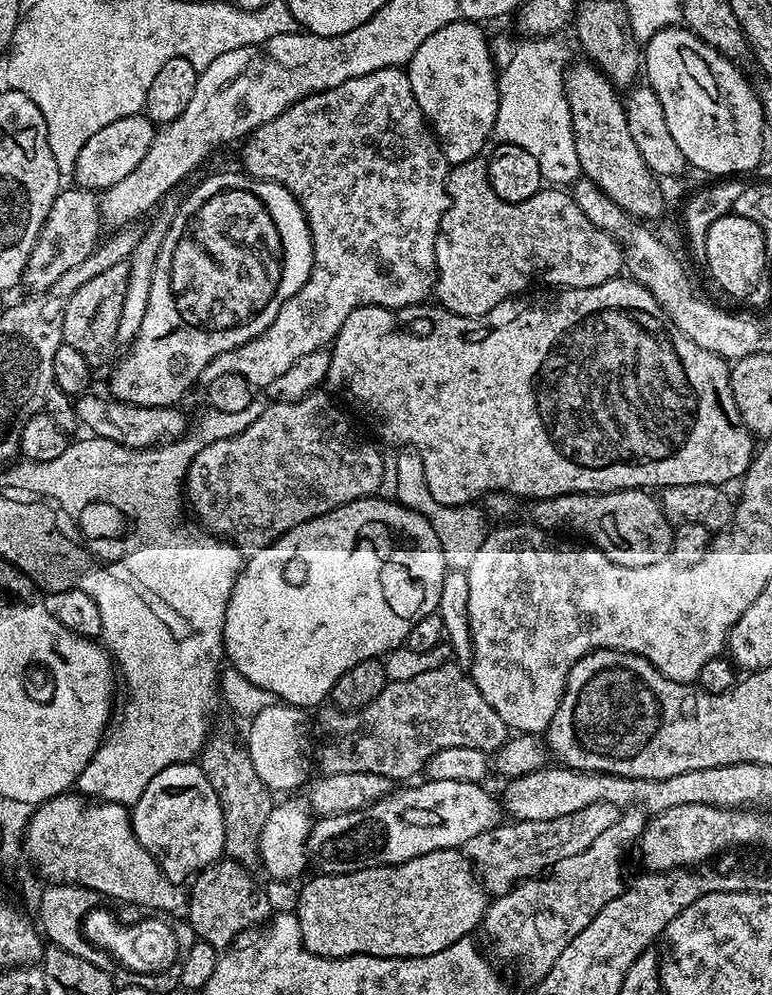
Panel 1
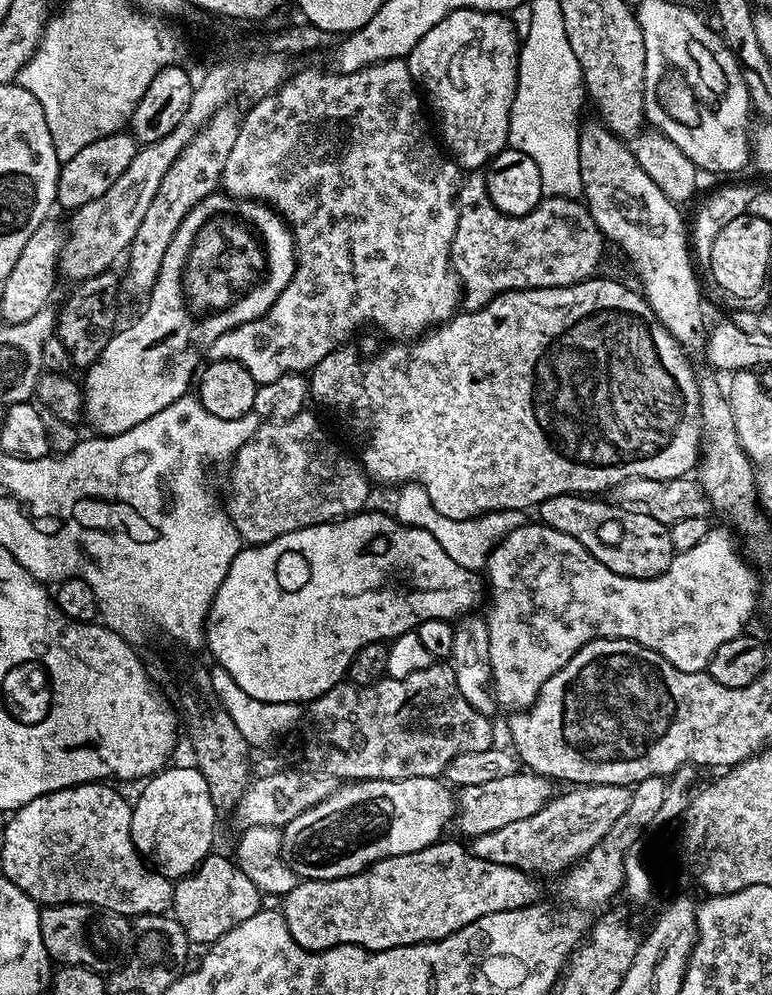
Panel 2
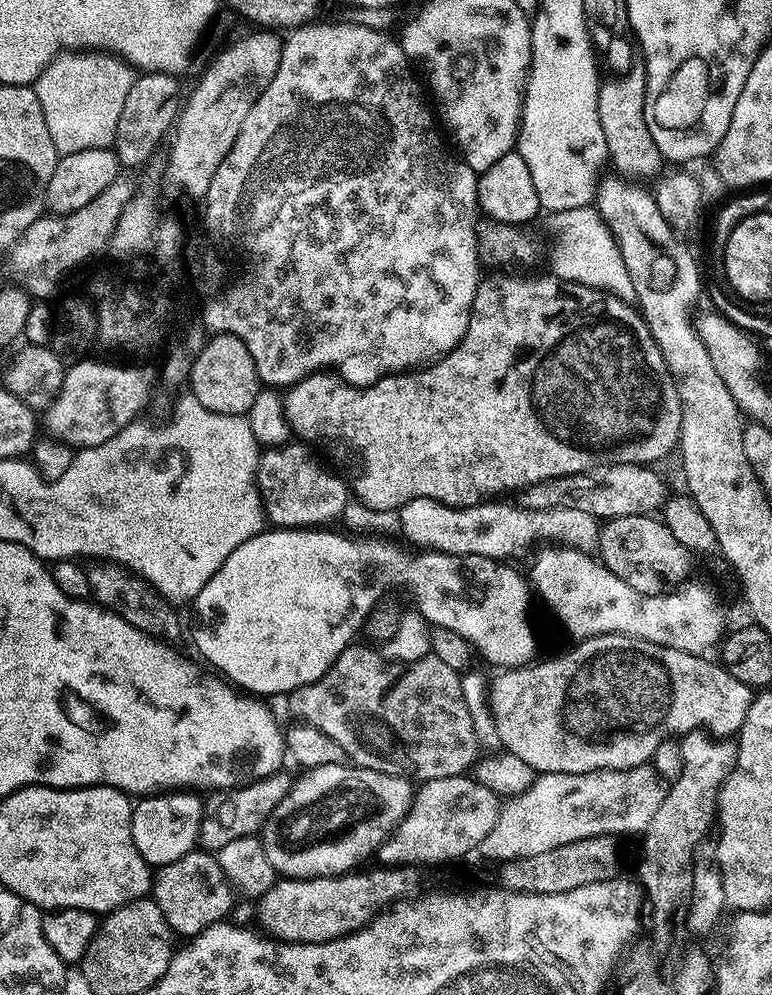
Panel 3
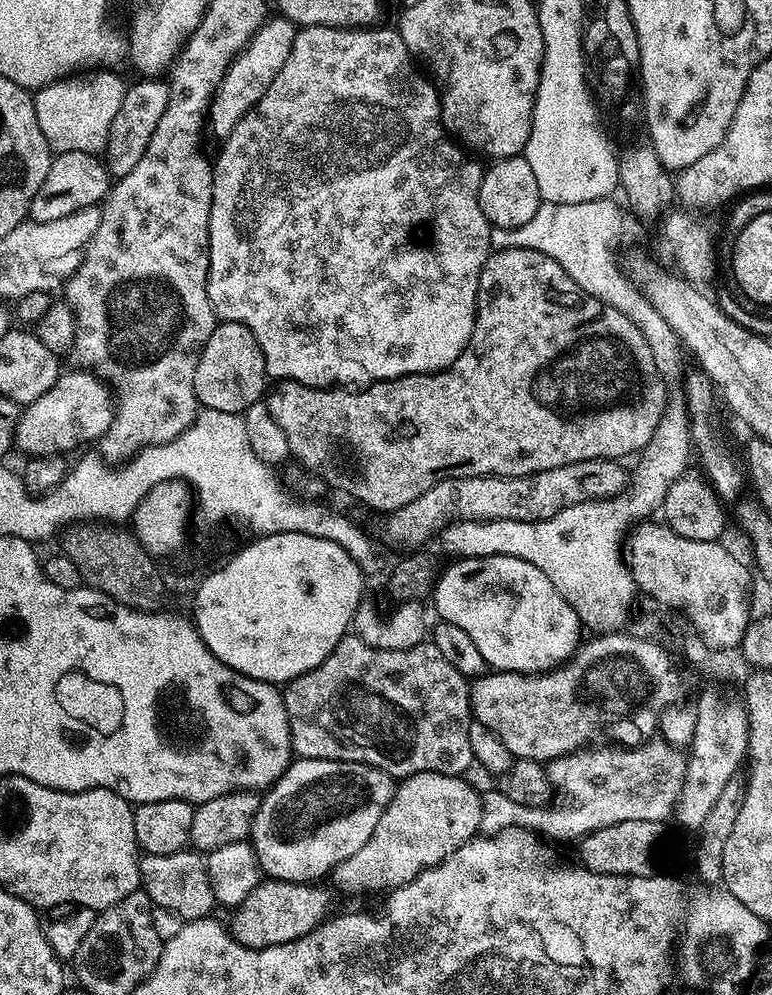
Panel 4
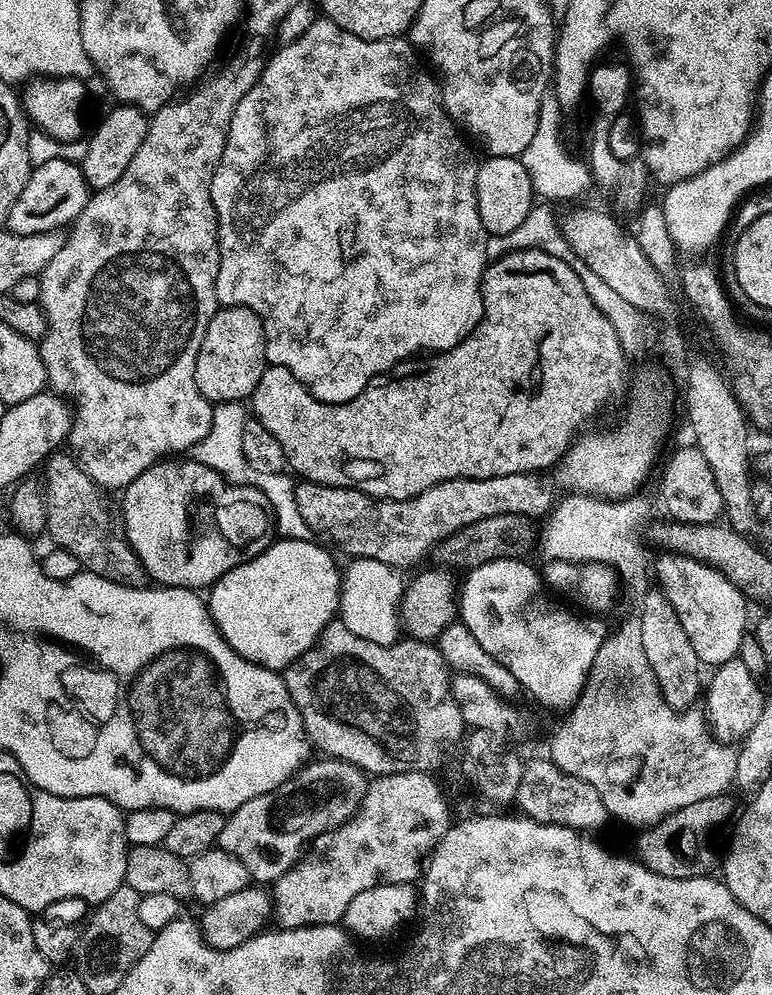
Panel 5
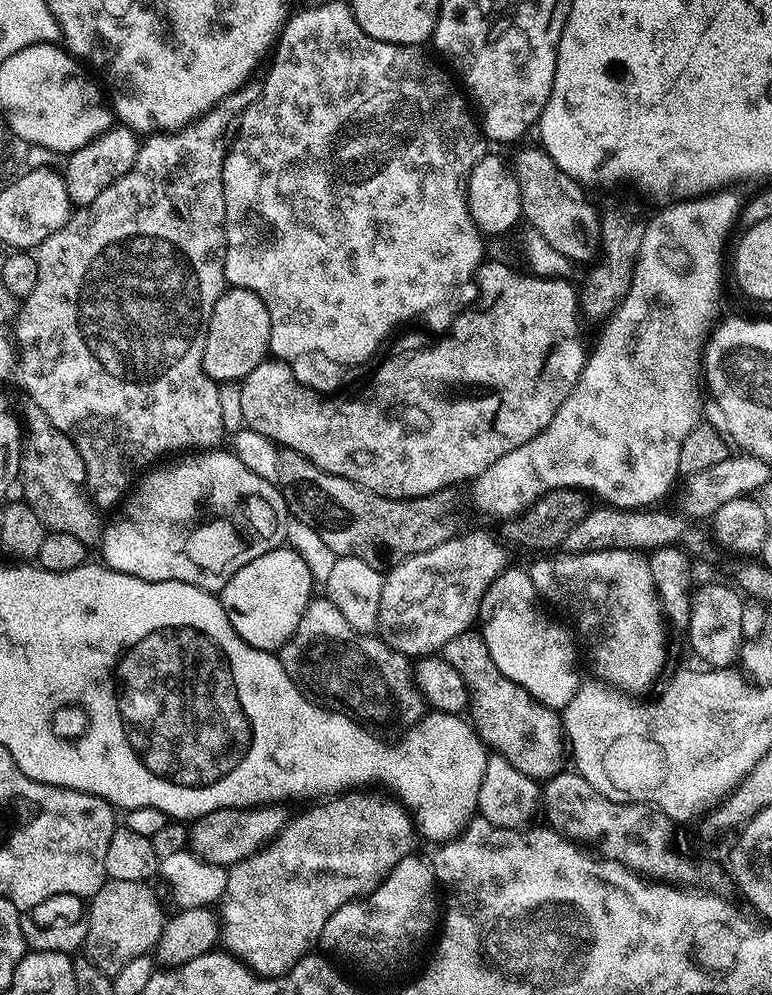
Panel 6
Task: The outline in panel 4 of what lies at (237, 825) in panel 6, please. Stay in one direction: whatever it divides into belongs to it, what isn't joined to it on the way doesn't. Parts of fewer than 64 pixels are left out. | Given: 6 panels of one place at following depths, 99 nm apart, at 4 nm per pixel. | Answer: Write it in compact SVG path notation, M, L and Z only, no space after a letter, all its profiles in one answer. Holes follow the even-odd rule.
M293 759L287 770L275 784L263 793L256 817L252 823L250 843L256 850L261 873L273 880L285 880L295 884L320 882L346 858L358 854L370 842L374 828L386 814L394 795L393 777L387 776L369 764L353 760Z

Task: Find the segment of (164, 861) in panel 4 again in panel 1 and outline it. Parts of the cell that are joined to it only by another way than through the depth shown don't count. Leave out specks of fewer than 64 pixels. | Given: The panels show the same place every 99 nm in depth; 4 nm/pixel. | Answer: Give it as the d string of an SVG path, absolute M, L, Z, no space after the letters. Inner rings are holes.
M229 858L204 869L191 881L186 919L199 939L217 950L227 950L241 934L263 925L273 915L265 885L251 876L245 865Z

